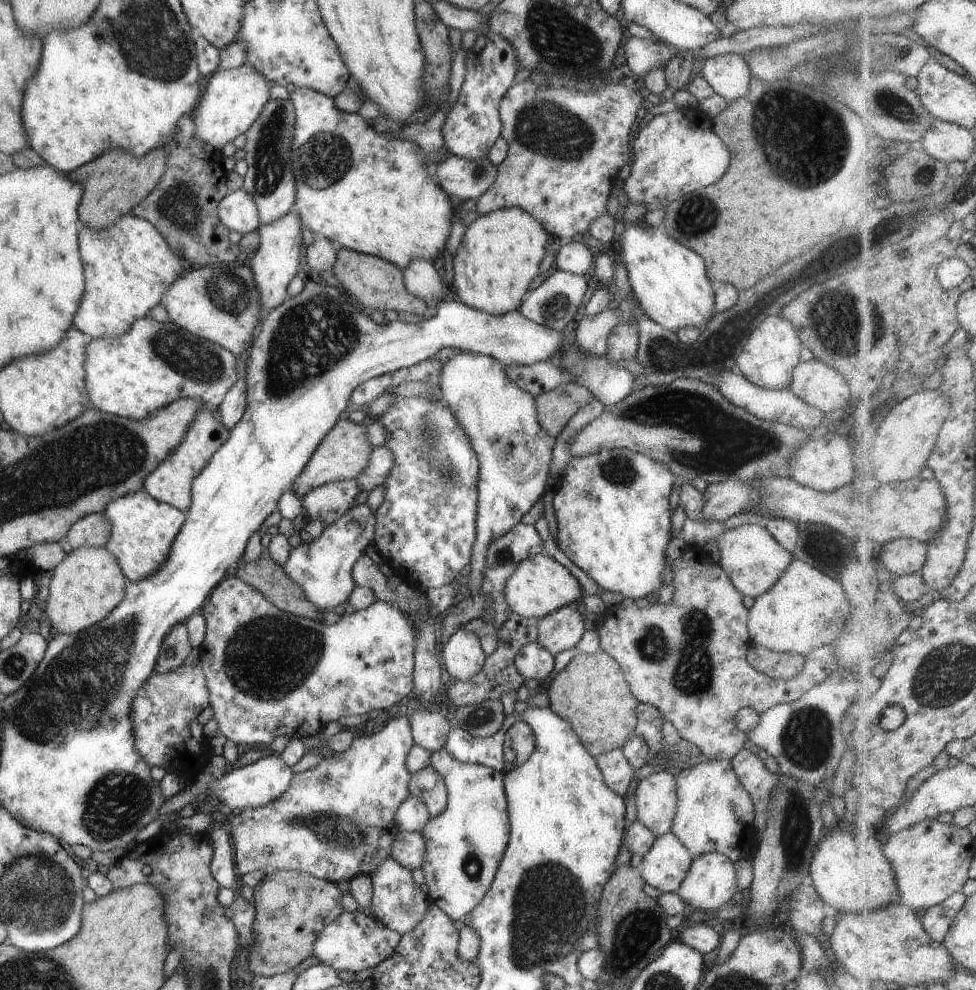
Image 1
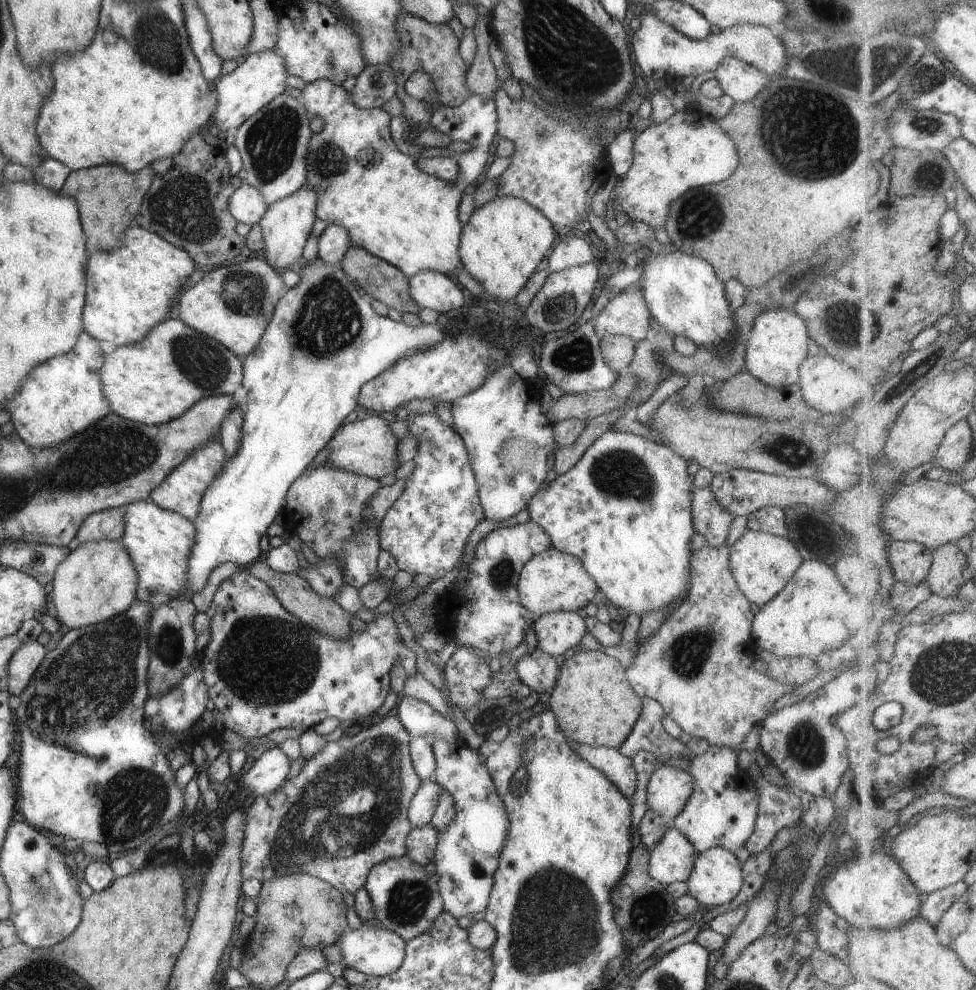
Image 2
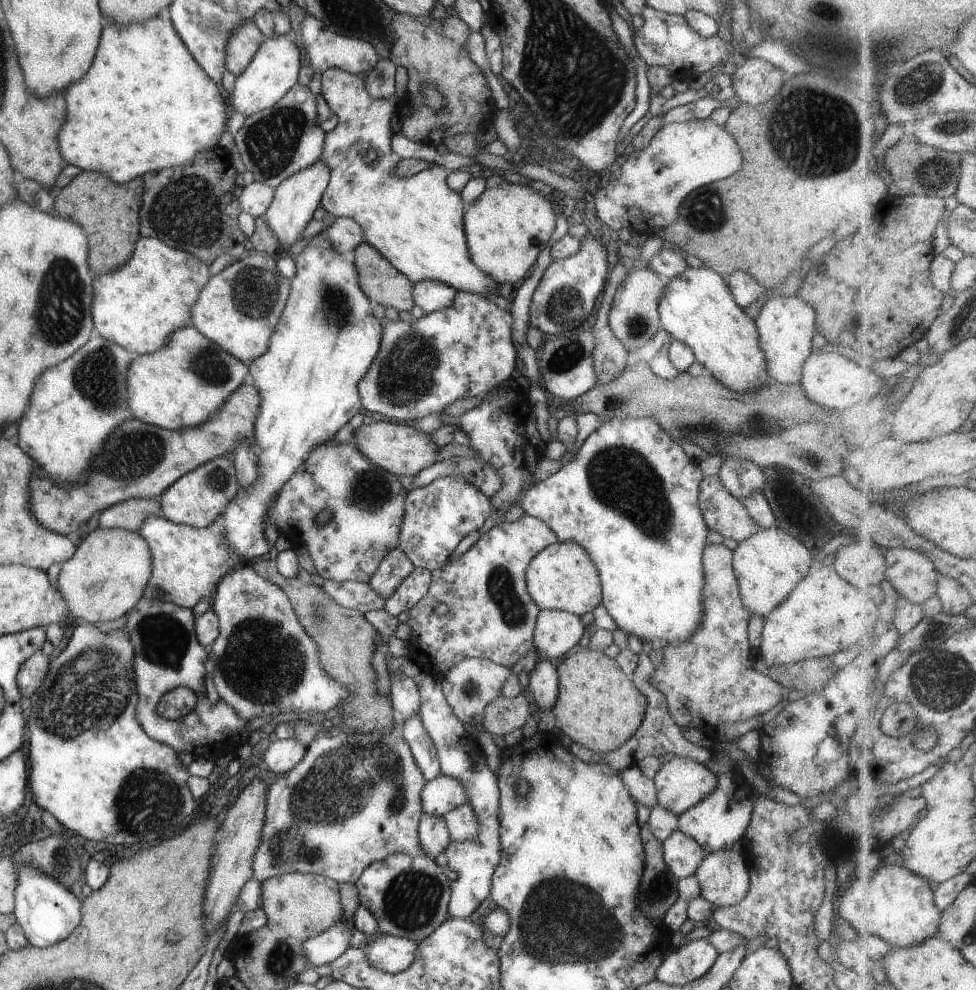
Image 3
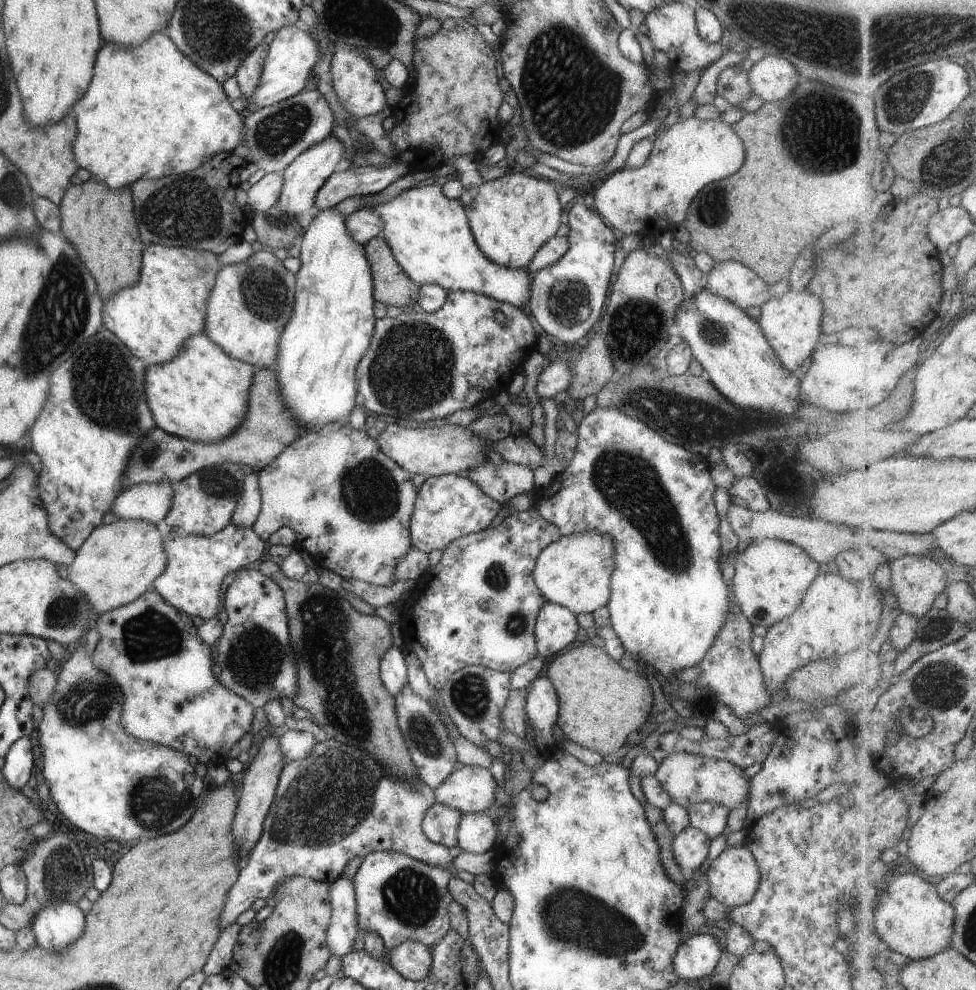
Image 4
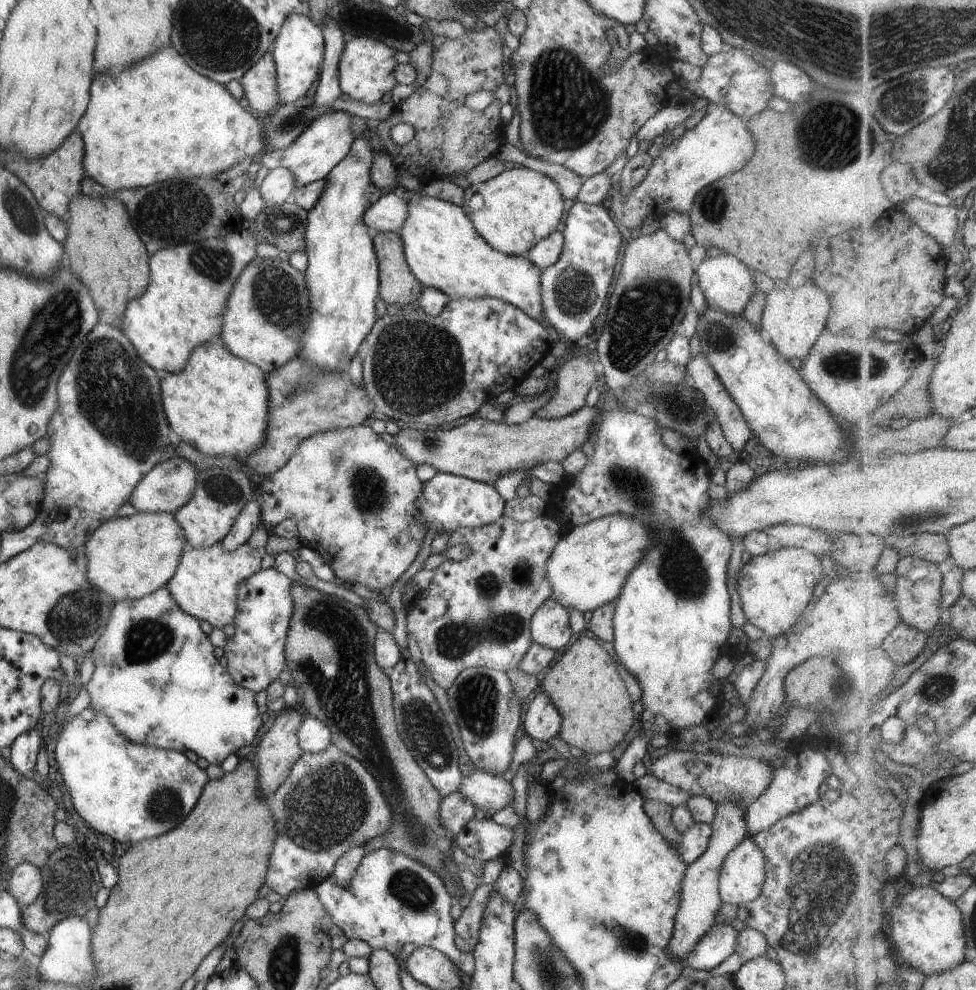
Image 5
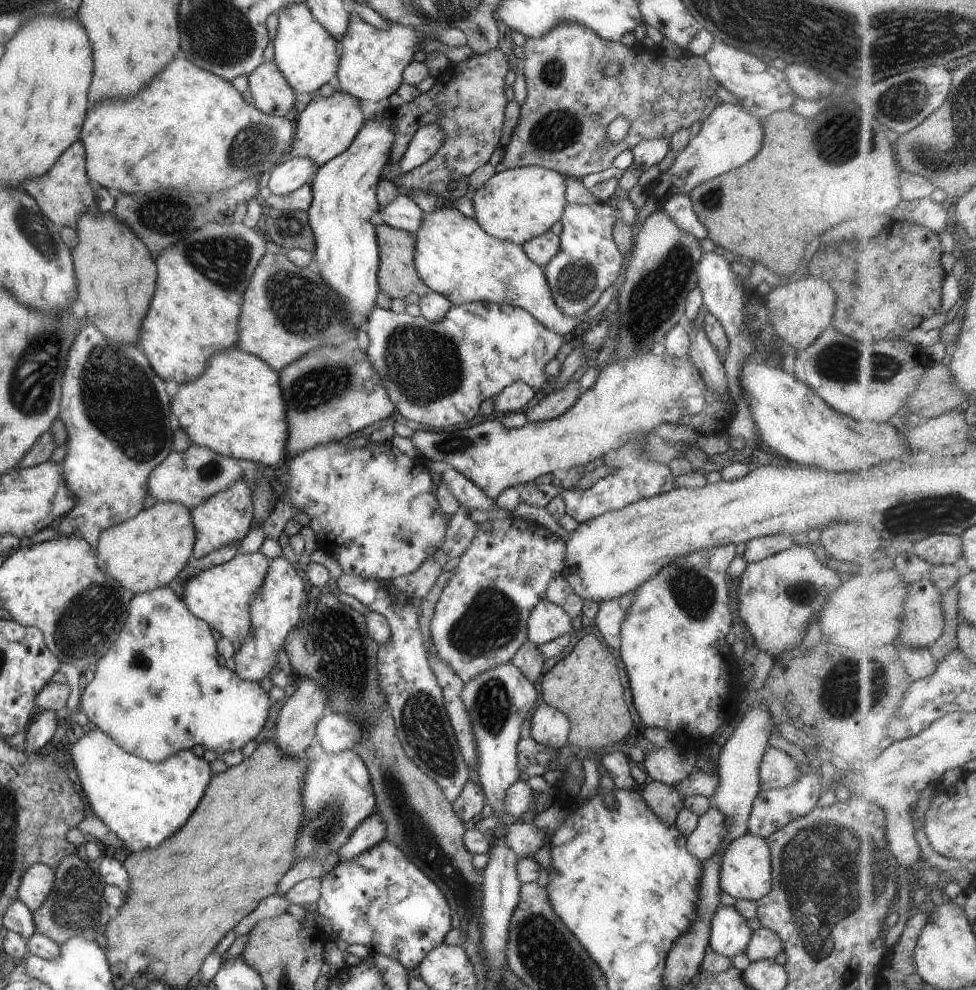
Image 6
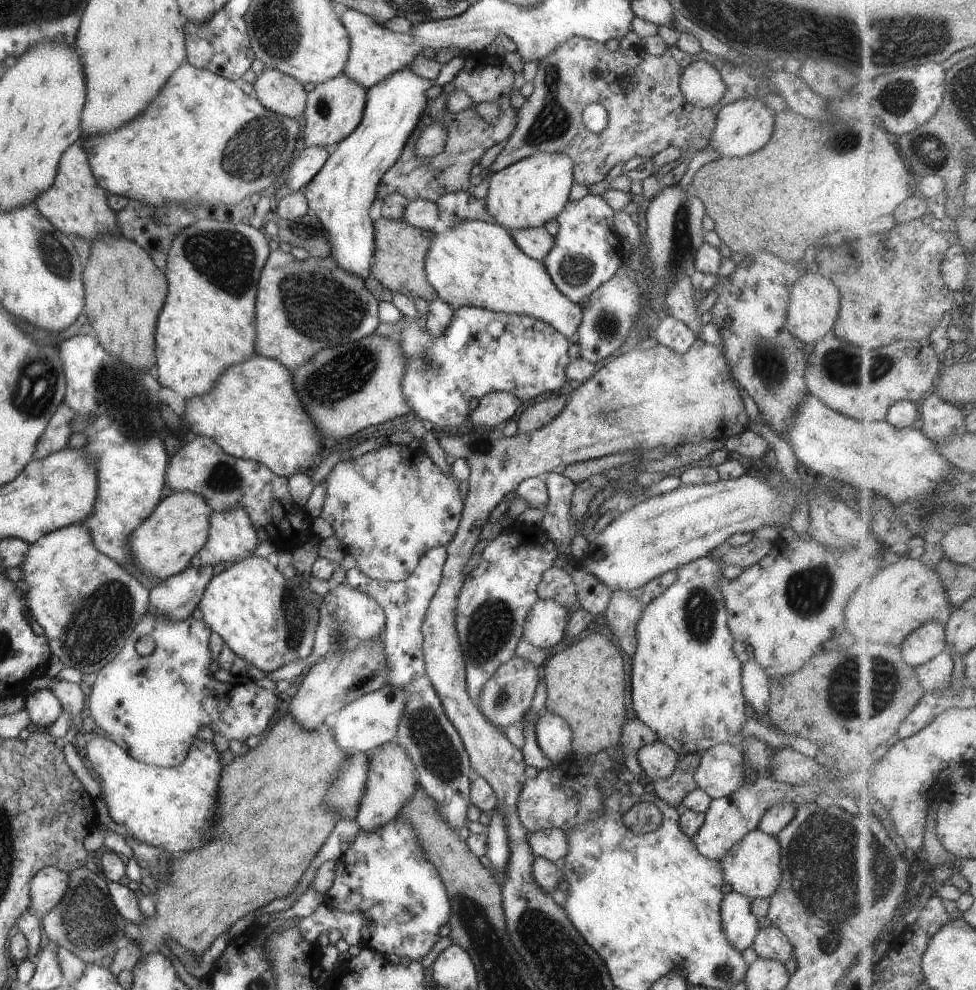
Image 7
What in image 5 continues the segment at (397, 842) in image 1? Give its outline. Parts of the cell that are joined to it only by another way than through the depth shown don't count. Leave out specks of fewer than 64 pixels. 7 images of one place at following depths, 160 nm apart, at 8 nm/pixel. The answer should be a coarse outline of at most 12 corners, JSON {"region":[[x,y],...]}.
{"region":[[457,791],[442,797],[438,815],[454,838],[476,808]]}

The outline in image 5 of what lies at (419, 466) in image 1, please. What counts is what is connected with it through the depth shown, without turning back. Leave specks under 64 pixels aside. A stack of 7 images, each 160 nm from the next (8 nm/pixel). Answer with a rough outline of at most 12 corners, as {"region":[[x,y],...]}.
{"region":[[449,473],[422,483],[416,505],[438,534],[502,515],[487,483]]}

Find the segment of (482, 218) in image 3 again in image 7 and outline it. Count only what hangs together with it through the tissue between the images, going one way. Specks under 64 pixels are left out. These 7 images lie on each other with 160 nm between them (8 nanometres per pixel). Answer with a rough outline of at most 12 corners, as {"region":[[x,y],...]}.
{"region":[[538,152],[487,179],[507,232],[545,224],[568,201],[567,155]]}

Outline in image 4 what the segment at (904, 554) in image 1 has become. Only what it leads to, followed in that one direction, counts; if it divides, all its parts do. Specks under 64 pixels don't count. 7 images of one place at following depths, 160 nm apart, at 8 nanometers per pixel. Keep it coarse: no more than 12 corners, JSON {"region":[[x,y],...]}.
{"region":[[935,558],[890,561],[892,612],[918,619],[947,590]]}

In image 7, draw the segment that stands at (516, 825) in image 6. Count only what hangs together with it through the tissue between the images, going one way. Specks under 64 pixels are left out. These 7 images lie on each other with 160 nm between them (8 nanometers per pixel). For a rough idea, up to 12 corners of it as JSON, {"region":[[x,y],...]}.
{"region":[[526,832],[535,857],[559,864],[567,854],[565,832]]}

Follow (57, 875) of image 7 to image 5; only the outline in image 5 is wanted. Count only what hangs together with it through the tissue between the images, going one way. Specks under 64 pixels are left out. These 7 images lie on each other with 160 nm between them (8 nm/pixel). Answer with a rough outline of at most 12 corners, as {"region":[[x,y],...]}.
{"region":[[31,863],[12,870],[6,891],[21,908],[42,891],[40,870]]}

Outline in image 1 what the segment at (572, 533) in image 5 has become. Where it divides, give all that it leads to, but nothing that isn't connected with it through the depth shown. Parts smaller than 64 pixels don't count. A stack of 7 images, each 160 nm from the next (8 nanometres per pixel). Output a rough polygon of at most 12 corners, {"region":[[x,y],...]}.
{"region":[[539,553],[505,581],[511,612],[540,619],[579,602],[565,566]]}

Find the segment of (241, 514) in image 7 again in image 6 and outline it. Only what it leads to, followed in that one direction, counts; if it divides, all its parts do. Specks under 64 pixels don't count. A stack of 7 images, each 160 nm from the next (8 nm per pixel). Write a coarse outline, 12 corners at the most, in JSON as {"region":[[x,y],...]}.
{"region":[[245,480],[189,509],[201,559],[249,532]]}

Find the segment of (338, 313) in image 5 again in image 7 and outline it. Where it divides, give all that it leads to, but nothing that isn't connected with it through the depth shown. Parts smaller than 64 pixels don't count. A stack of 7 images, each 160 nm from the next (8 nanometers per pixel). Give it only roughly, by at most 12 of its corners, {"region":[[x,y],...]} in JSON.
{"region":[[405,65],[366,90],[359,124],[303,187],[329,257],[366,282],[369,207],[433,81]]}

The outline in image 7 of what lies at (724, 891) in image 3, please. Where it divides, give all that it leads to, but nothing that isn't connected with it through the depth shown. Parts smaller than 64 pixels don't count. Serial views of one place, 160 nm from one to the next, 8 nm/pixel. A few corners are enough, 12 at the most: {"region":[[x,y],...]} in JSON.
{"region":[[757,828],[720,860],[724,883],[748,899],[780,885],[776,837]]}

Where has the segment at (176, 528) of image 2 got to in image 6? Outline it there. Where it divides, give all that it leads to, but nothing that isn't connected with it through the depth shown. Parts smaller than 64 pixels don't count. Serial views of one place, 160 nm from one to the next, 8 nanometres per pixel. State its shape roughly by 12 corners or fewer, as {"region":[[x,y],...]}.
{"region":[[236,554],[180,583],[185,608],[231,643],[269,560]]}

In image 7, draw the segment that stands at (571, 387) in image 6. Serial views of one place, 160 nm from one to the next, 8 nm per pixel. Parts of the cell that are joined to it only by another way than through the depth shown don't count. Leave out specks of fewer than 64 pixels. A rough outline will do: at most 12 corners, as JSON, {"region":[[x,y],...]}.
{"region":[[552,395],[516,418],[522,433],[545,426],[565,406],[565,398]]}

